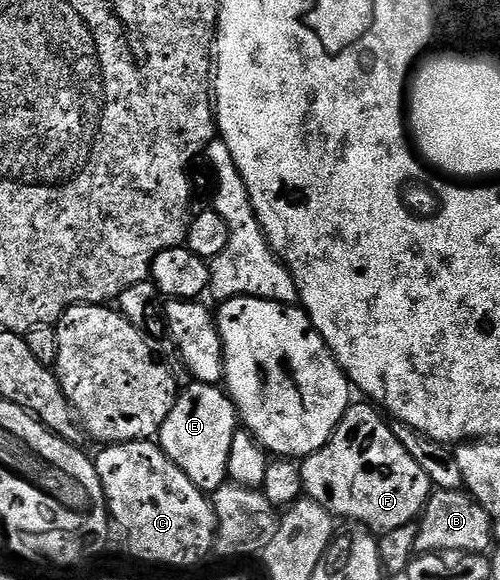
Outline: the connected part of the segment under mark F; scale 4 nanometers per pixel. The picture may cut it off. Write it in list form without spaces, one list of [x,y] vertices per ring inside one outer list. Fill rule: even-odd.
[[[352,403],[329,442],[302,461],[303,490],[306,499],[325,506],[325,510],[340,521],[355,520],[351,522],[372,533],[382,534],[397,530],[397,526],[415,524],[422,517],[431,498],[433,485],[429,474],[425,474],[425,470],[413,462],[413,457],[405,450],[405,446],[397,442],[391,424],[370,403],[362,403]]]

